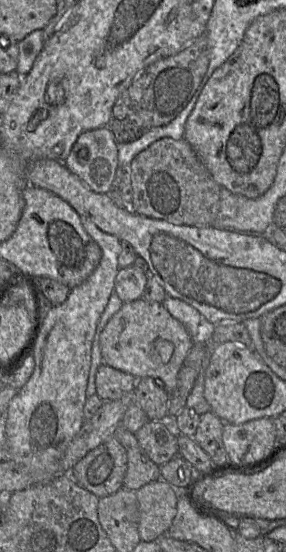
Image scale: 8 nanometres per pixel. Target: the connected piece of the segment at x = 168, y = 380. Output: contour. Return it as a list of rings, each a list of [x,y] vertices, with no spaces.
[[[143,298],[123,303],[101,332],[99,342],[104,364],[129,373],[136,379],[160,379],[169,394],[175,389],[178,373],[194,345],[187,329],[162,303],[148,302]]]

